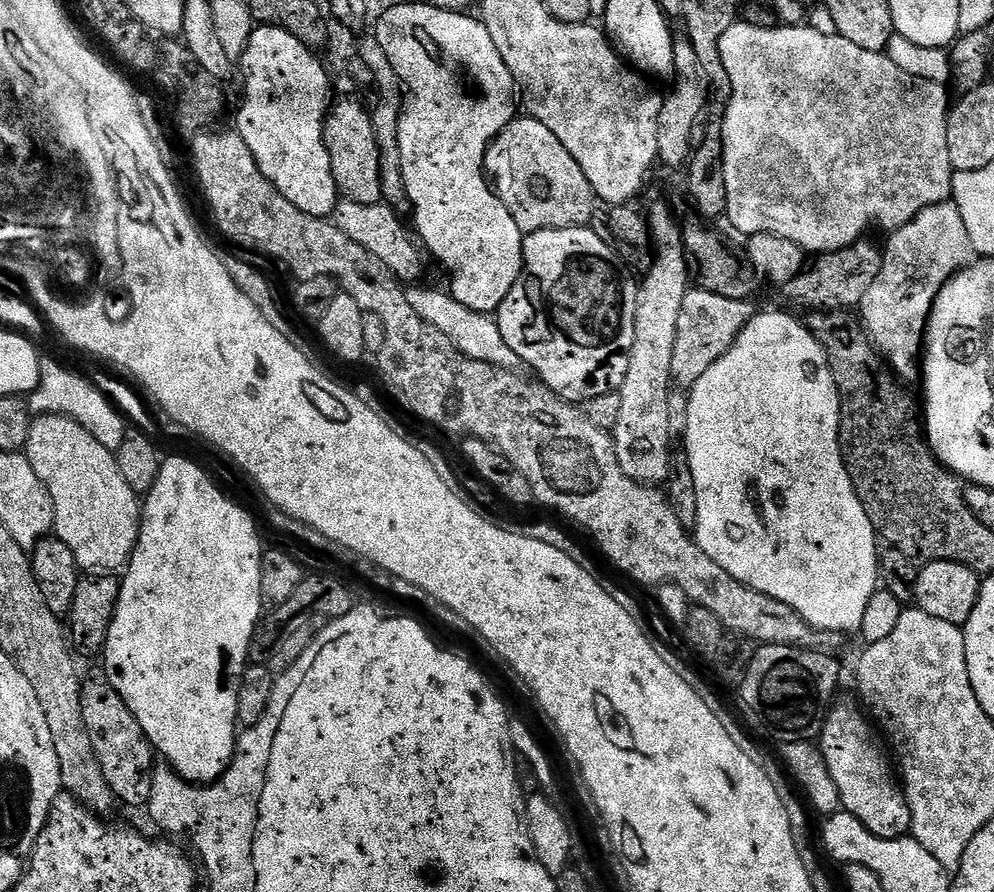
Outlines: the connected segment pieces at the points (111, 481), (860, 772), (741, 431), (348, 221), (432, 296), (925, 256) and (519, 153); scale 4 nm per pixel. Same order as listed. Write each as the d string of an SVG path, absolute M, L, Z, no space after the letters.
M47 414L48 416L37 415L32 421L32 429L30 430L30 438L28 439L28 447L26 455L30 466L34 466L34 474L38 474L38 478L42 478L42 482L46 486L46 490L52 499L54 506L54 514L56 515L56 523L54 525L55 535L60 537L62 542L66 542L66 546L70 546L70 551L74 553L74 558L78 562L78 566L88 574L112 574L117 570L123 569L128 561L132 558L132 552L136 548L136 540L140 537L140 522L142 519L142 500L138 493L130 486L130 482L126 482L126 478L122 478L122 470L118 470L118 462L116 461L116 453L113 449L102 446L102 442L98 442L98 438L94 438L94 434L90 434L90 430L82 427L77 420L71 416L63 414Z
M833 703L818 739L826 766L830 766L830 778L834 778L834 786L838 786L840 807L854 814L854 818L861 820L866 830L878 834L878 838L899 840L907 837L912 830L912 815L901 781L892 777L893 761L886 748L884 753L873 721L854 705L840 703Z
M760 312L756 314L745 328L738 334L736 341L728 350L712 366L707 370L702 378L690 389L689 400L689 421L686 422L686 430L682 439L682 448L688 452L690 468L694 474L694 485L697 491L697 524L694 529L694 539L700 548L706 554L710 554L710 558L714 558L714 562L718 562L718 566L722 566L722 570L726 570L726 574L730 574L734 578L738 578L738 582L742 582L746 586L750 586L754 590L758 590L762 594L766 594L770 598L778 598L778 602L786 602L786 606L790 606L802 619L807 622L811 628L818 628L821 632L839 632L847 634L847 632L855 633L862 626L862 614L866 614L866 606L870 606L870 598L878 590L878 581L880 578L880 552L878 545L878 537L874 526L870 522L870 518L866 514L866 510L862 506L862 502L858 498L858 494L852 485L852 479L848 473L848 467L844 461L844 455L840 449L840 395L834 386L834 374L828 365L828 359L824 353L824 347L814 338L814 334L808 329L807 323L803 319L795 320L792 316L787 316L784 312Z
M341 199L337 203L334 213L334 222L340 227L342 234L346 234L346 238L354 238L354 242L358 242L358 246L366 246L366 250L370 250L370 254L374 254L374 258L378 258L378 262L385 264L394 273L397 280L412 286L423 281L420 279L424 276L425 253L422 251L421 245L414 239L409 225L407 228L400 220L403 220L401 213L385 202L363 204Z
M412 286L407 289L410 306L414 306L414 311L418 313L418 318L422 318L422 322L430 322L434 330L442 330L442 334L450 338L450 342L459 352L478 362L496 364L500 368L516 370L521 367L518 354L514 354L514 350L506 346L506 338L502 338L502 330L498 326L495 315L475 312L462 306L462 302L452 297L451 291L439 292L436 288L420 287L424 286Z
M954 202L926 206L914 219L906 222L906 226L897 228L887 237L888 248L883 249L884 261L878 279L866 290L866 298L862 298L858 309L861 324L877 352L884 357L884 363L892 369L901 381L919 381L922 376L922 345L924 333L928 326L928 316L932 313L938 294L952 281L953 276L977 259L974 246L970 242L970 234L966 234L966 222L962 222L962 214Z
M527 114L513 118L488 145L488 153L484 155L484 166L492 191L500 197L506 210L510 210L514 222L518 222L520 231L525 234L555 228L585 227L592 216L592 207L598 204L598 197L593 192L590 182L586 182L582 166L574 162L574 154L570 154L570 150L566 150L566 146L562 146L562 142L554 138L554 130L542 126L542 122L532 119Z

